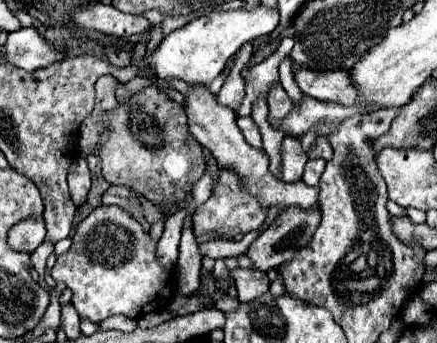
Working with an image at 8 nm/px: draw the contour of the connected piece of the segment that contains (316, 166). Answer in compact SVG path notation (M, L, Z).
M309 159L305 165L305 173L303 173L303 181L311 187L319 185L319 179L325 171L325 159Z

